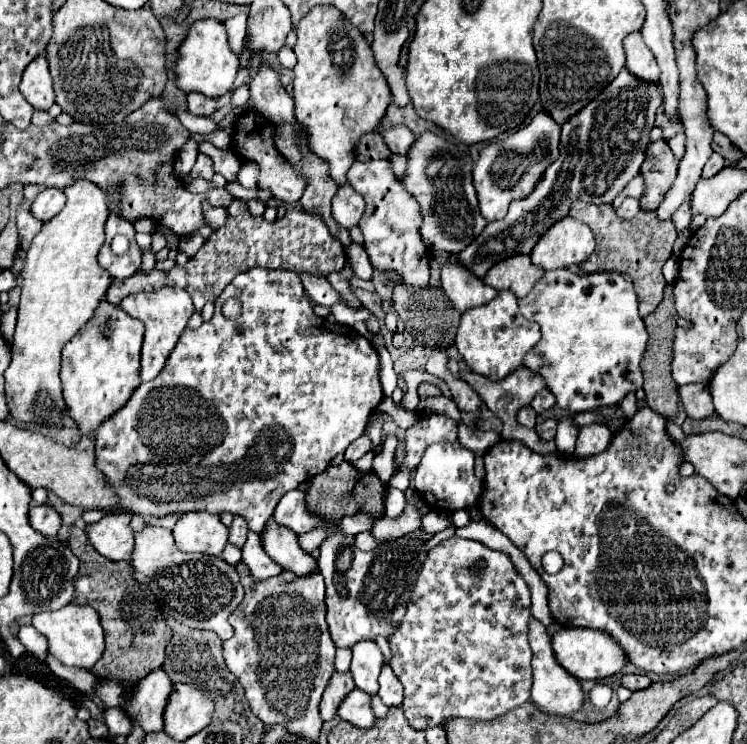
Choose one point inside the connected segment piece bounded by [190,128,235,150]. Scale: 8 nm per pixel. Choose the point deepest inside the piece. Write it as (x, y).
(224, 138)

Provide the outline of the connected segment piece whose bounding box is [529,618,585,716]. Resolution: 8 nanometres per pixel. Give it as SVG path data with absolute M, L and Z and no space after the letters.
M535 618L529 620L529 644L533 650L533 662L531 662L531 666L533 666L533 688L531 688L533 704L549 716L573 716L573 714L577 714L583 708L585 692L583 692L579 680L561 668L561 664L557 662L555 652L551 648L551 636L549 636L547 628Z

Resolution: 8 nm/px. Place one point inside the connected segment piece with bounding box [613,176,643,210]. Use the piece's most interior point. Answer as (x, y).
(635, 187)

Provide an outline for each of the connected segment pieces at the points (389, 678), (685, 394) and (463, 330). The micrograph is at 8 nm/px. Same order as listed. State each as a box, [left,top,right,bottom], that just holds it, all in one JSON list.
[[379,666,403,706],[679,384,715,418],[455,290,539,382]]

